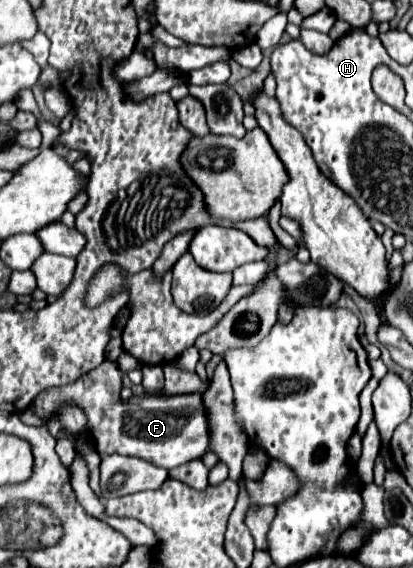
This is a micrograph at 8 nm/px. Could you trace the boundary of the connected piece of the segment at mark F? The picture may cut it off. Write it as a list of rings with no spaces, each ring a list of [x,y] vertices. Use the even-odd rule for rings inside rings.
[[[106,360],[94,372],[88,372],[74,383],[66,384],[66,388],[50,388],[50,392],[42,392],[42,396],[34,398],[34,404],[30,408],[40,418],[48,420],[54,410],[62,402],[78,402],[78,406],[84,408],[88,416],[88,432],[94,436],[94,444],[98,454],[122,454],[122,456],[136,456],[142,460],[152,462],[160,468],[176,468],[190,460],[202,458],[206,452],[210,452],[210,426],[206,424],[206,408],[202,408],[202,394],[182,394],[182,396],[152,396],[152,398],[130,398],[128,402],[120,400],[120,388],[122,388],[122,372],[116,362]]]

